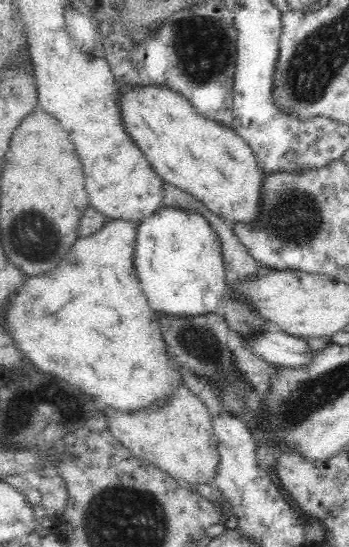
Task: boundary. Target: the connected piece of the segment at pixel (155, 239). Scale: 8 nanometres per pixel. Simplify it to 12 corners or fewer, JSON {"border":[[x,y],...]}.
{"border":[[160,206],[134,267],[161,315],[215,311],[227,290],[219,235]]}

